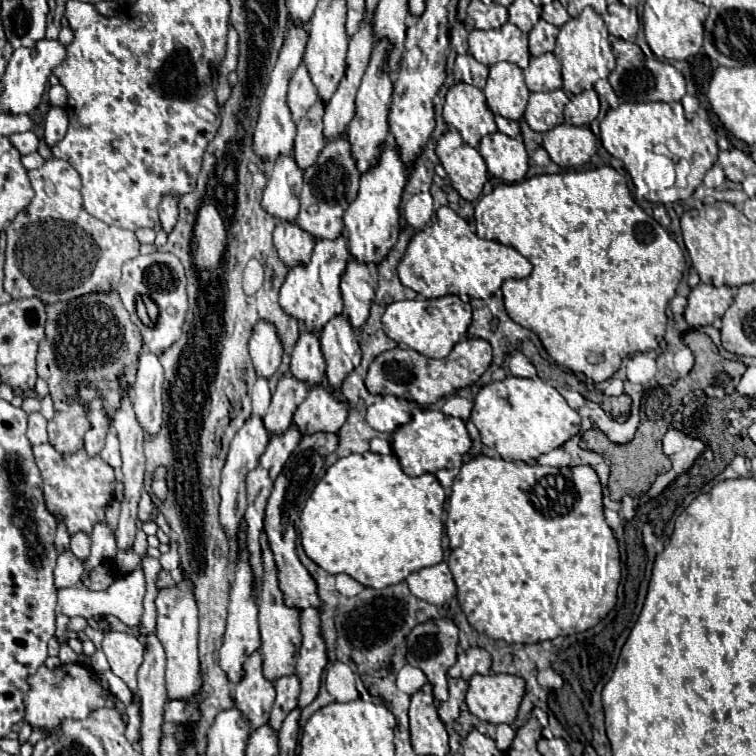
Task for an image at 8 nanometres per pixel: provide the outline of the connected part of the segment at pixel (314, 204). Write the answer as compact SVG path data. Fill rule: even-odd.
M339 134L335 142L327 142L321 150L315 166L305 170L305 186L301 192L301 210L297 214L297 224L315 236L315 240L335 240L343 230L343 214L347 206L355 200L359 192L359 176L361 172L355 166L355 158L351 158L351 144L347 142L347 134Z

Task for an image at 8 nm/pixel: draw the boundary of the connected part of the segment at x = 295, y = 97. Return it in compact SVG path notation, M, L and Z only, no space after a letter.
M299 66L291 78L289 84L289 110L293 114L293 120L299 122L307 110L317 102L319 94L315 90L315 84L311 82L311 76L307 74L307 66Z

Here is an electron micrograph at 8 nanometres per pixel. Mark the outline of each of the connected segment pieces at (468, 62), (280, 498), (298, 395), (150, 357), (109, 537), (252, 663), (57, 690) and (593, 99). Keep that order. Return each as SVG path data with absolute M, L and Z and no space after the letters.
M463 54L463 56L457 56L453 74L461 82L467 82L471 86L483 88L485 80L487 80L487 74L489 74L489 68L483 66L481 62L477 62L471 54Z
M315 432L315 434L307 434L301 438L299 446L295 448L295 452L289 456L289 460L285 462L281 474L275 480L275 488L269 496L267 502L267 510L265 510L265 532L269 538L269 546L275 554L275 562L279 568L279 586L285 594L285 604L287 606L295 606L295 608L319 608L321 600L317 596L317 584L311 578L311 574L305 570L305 566L299 562L297 552L295 552L295 522L301 514L301 508L305 506L305 500L309 498L311 490L315 488L315 482L319 478L319 472L325 464L325 456L335 452L339 444L339 436L331 434L331 432Z
M291 372L283 374L283 378L279 378L277 388L273 392L271 406L263 418L265 428L271 434L281 434L283 430L287 430L289 424L293 422L293 414L297 406L305 400L307 392L309 392L309 386L305 382L293 378Z
M143 350L137 366L137 380L131 390L131 402L143 432L155 436L163 424L163 366L155 354Z
M97 522L91 530L91 540L93 540L93 546L91 546L91 554L85 562L85 572L83 572L83 578L95 568L99 566L101 562L105 560L113 560L115 554L117 554L117 540L115 540L115 534L113 530L107 526L107 522Z
M255 650L243 664L243 678L235 686L235 706L249 718L251 728L267 724L275 700L275 686L263 676L263 658Z
M71 662L71 664L61 664L57 668L47 668L45 664L39 666L39 670L31 676L27 676L27 684L29 690L25 692L25 722L31 724L33 730L45 730L47 734L51 734L55 728L59 728L59 724L63 720L75 718L87 718L95 708L115 708L115 696L109 694L99 680L99 674L87 666L87 664L79 664L79 662Z
M585 90L571 96L565 106L565 122L575 126L591 124L599 114L599 97L595 90Z

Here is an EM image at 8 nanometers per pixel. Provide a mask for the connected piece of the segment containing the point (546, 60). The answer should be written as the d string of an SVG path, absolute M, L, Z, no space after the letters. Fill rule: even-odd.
M551 54L533 56L525 72L525 84L531 92L551 92L561 88L561 62Z

